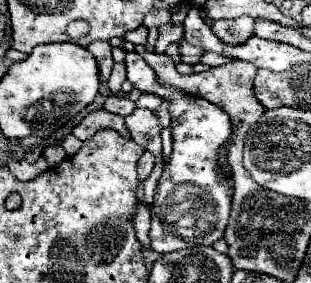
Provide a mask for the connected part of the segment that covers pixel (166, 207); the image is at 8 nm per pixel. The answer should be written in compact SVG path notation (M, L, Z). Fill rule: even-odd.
M126 52L124 64L128 70L128 80L136 88L140 88L142 92L158 94L172 102L170 128L174 144L170 160L164 166L164 172L158 180L154 204L150 208L150 246L158 254L166 254L188 246L210 246L212 242L222 238L230 216L232 194L228 194L228 186L220 186L216 178L216 150L220 150L220 144L224 144L228 140L228 134L232 134L230 118L214 102L186 94L176 88L160 86L156 82L154 70L148 66L148 62L144 62L144 58L138 52Z

